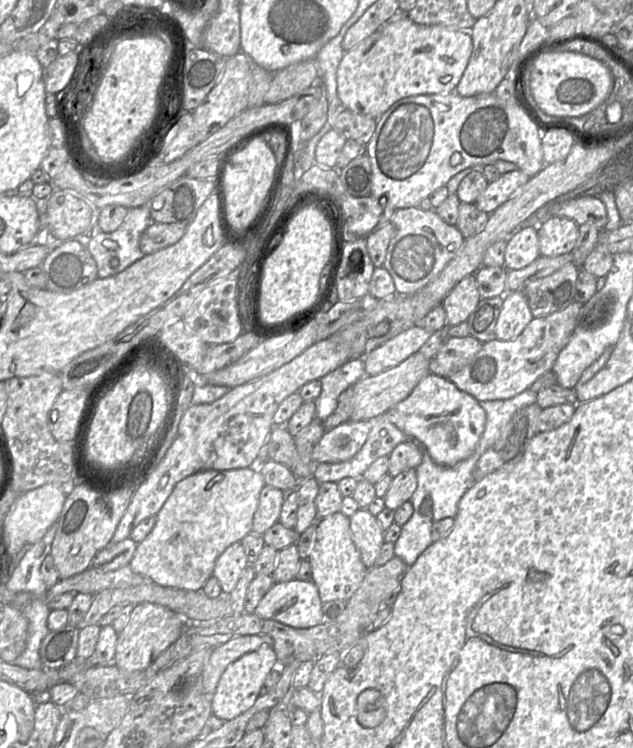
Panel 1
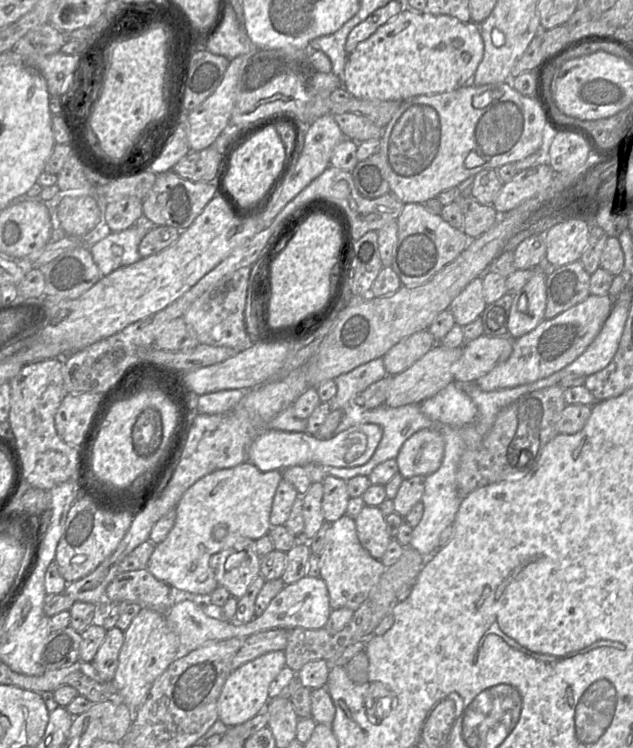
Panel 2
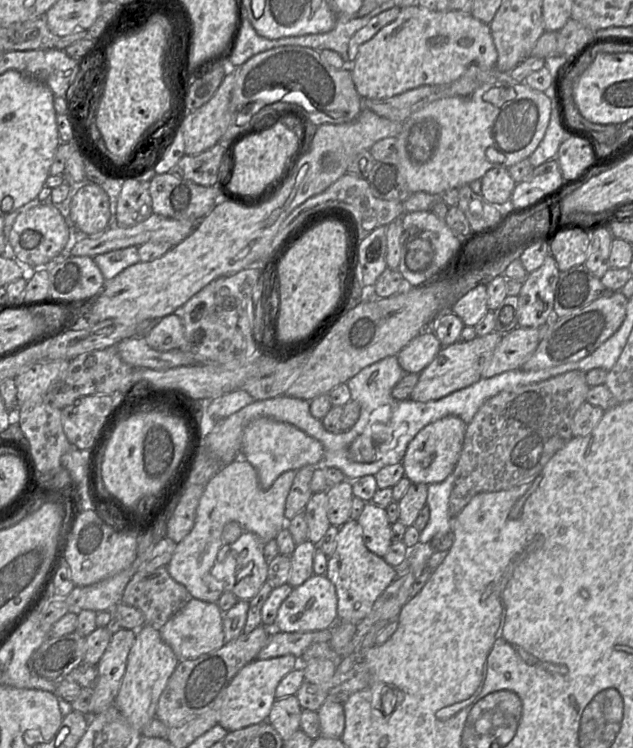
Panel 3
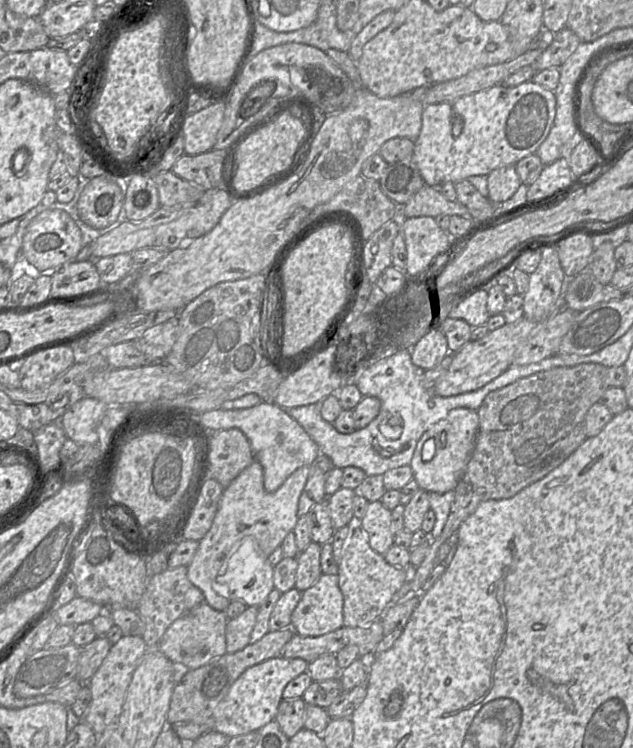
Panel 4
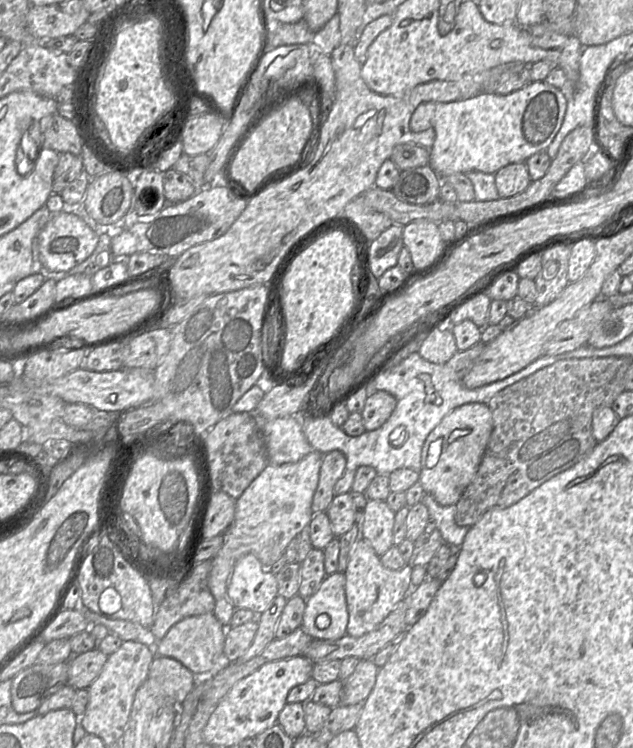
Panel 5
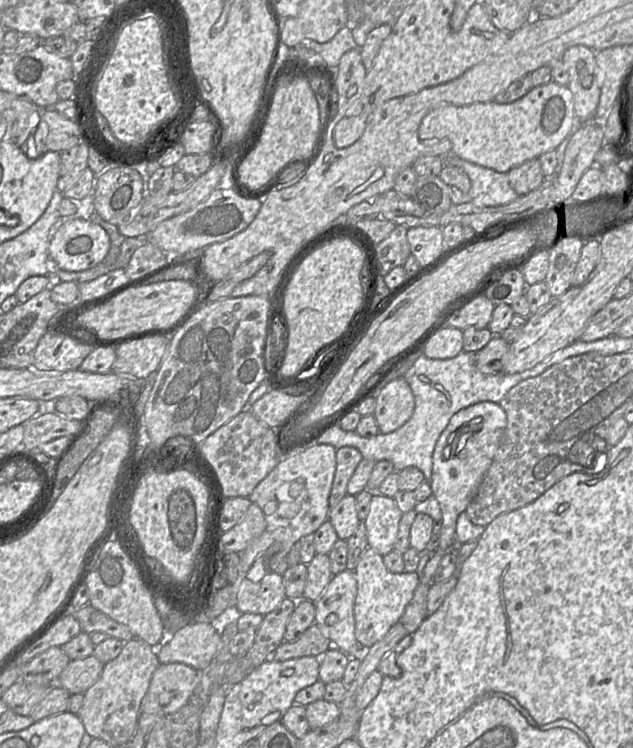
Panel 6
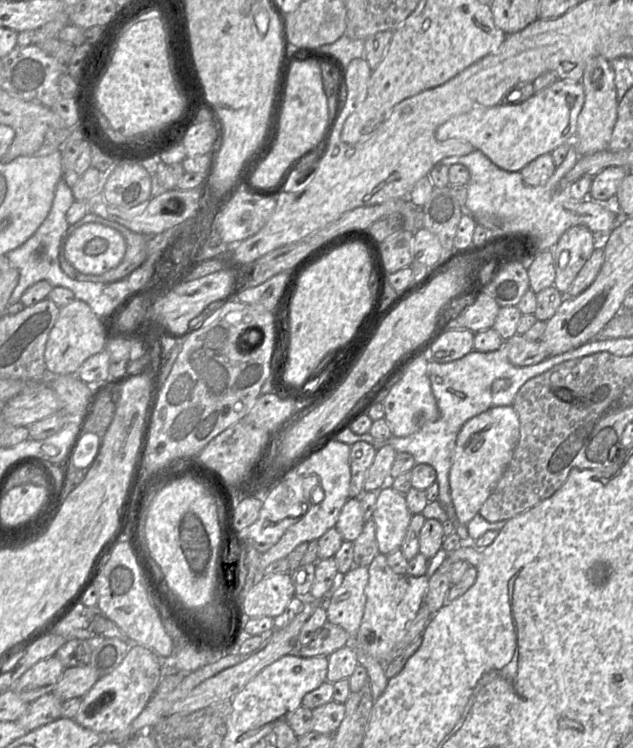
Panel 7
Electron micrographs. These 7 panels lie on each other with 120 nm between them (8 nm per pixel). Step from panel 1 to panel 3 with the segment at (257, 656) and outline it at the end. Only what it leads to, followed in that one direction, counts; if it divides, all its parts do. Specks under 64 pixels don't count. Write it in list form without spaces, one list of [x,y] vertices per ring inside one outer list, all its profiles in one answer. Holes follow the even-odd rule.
[[[294,655],[269,659],[255,659],[246,664],[231,680],[225,690],[218,714],[218,723],[228,732],[267,721],[271,707],[276,700],[275,690],[281,679],[300,667]]]

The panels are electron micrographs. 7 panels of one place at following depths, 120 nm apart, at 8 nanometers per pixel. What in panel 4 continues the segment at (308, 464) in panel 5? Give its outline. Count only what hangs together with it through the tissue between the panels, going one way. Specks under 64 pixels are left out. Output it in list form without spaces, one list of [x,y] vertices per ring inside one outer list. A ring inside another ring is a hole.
[[[255,460],[224,488],[213,523],[205,536],[199,541],[199,547],[191,563],[187,566],[187,577],[189,581],[198,589],[202,591],[206,590],[208,593],[212,594],[210,598],[209,596],[204,597],[205,602],[213,609],[225,612],[230,604],[230,600],[220,595],[217,591],[220,591],[220,582],[225,572],[225,563],[245,538],[254,538],[261,553],[268,558],[282,545],[287,534],[293,532],[299,518],[299,498],[307,482],[309,472],[310,466],[303,466],[294,471],[276,491],[267,492],[264,488],[263,468],[261,464]]]

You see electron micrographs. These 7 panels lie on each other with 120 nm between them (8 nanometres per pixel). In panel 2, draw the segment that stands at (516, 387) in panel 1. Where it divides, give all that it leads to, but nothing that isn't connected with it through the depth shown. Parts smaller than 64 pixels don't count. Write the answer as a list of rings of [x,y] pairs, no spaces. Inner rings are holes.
[[[590,295],[552,319],[544,319],[532,331],[517,338],[509,358],[475,381],[486,392],[536,382],[563,369],[582,355],[600,333],[615,300],[609,295]]]

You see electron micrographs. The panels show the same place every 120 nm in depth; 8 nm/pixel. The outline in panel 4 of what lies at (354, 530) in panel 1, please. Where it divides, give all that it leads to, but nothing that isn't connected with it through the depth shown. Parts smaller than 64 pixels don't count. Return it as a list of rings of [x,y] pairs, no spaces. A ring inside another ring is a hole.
[[[374,501],[368,503],[358,523],[366,531],[371,548],[378,554],[384,555],[394,545],[391,520],[391,511],[381,501]]]

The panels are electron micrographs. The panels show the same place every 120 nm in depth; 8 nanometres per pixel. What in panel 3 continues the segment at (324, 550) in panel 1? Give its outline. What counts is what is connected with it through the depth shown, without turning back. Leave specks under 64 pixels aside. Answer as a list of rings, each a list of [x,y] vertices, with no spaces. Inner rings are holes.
[[[350,519],[339,528],[336,551],[329,557],[326,576],[336,589],[338,621],[358,624],[369,614],[377,598],[396,579],[397,571],[383,557],[368,550],[361,526],[356,520]]]

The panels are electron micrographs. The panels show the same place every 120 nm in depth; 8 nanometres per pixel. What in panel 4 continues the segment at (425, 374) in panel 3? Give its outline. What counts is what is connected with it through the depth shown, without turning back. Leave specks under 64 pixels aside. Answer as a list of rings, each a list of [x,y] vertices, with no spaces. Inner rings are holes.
[[[522,318],[515,323],[506,323],[494,331],[489,331],[479,340],[465,343],[458,351],[451,353],[452,362],[447,372],[434,384],[434,394],[450,397],[482,388],[513,364],[516,351],[537,325],[536,322]]]

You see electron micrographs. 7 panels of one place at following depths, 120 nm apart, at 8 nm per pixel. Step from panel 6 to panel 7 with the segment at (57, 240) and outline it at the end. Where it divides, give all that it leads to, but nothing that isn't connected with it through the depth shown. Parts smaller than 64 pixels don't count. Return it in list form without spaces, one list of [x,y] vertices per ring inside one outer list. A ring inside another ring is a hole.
[[[86,223],[68,238],[65,258],[83,274],[101,275],[121,263],[126,249],[119,231],[100,223]]]

